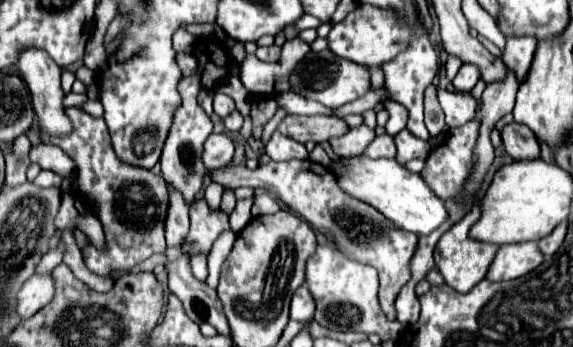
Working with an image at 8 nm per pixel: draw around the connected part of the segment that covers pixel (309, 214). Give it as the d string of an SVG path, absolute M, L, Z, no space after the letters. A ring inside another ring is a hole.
M310 159L286 161L286 163L268 161L266 165L260 165L254 171L250 171L248 167L240 167L240 165L214 169L212 181L220 185L228 185L232 189L236 187L266 189L274 197L282 199L292 211L304 215L304 219L312 223L318 231L322 231L328 239L332 239L346 257L372 265L380 275L378 299L380 299L382 311L390 321L396 319L394 301L400 289L412 277L410 261L416 253L418 237L414 237L414 233L398 233L398 229L394 229L394 225L390 225L390 221L386 221L386 217L382 217L382 213L378 213L374 207L344 193L338 185L338 179L328 167L314 163ZM366 219L370 219L370 225L372 225L370 233L366 233Z

